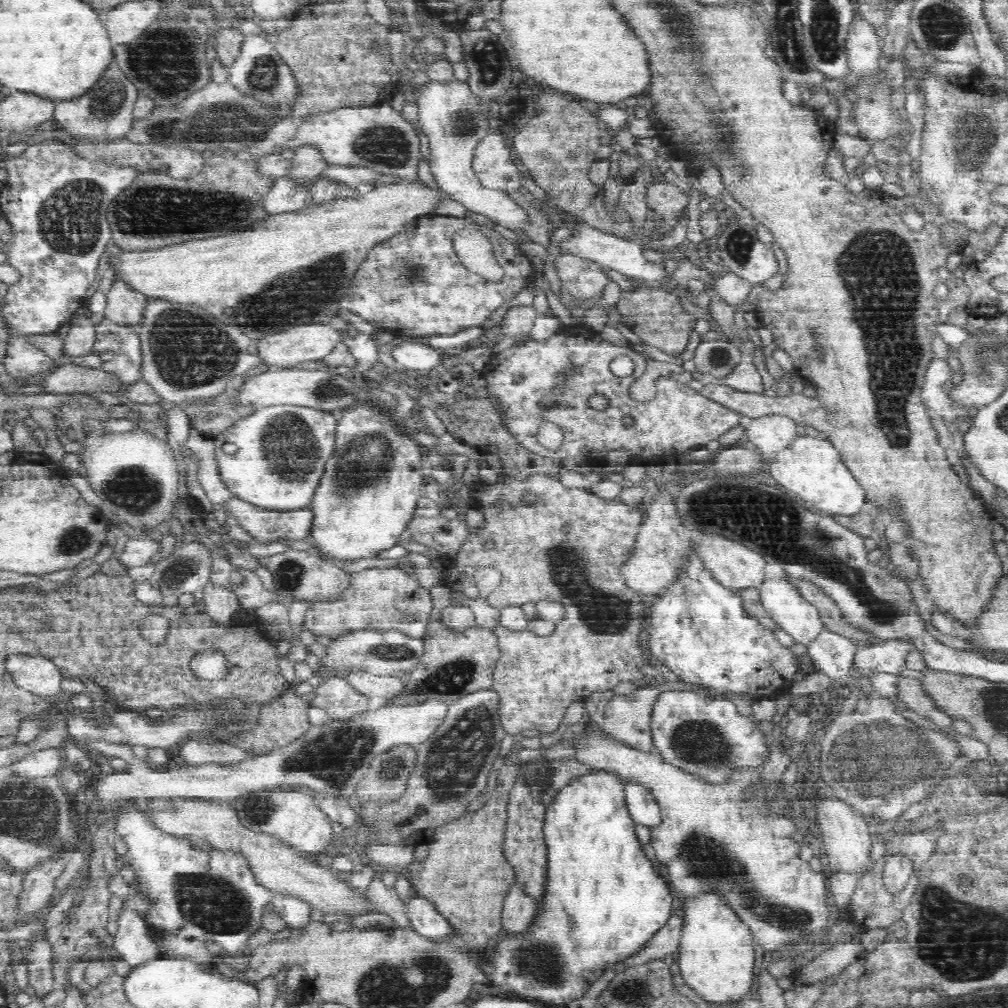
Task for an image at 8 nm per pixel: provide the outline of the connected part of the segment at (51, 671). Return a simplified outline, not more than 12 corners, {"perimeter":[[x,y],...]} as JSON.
{"perimeter":[[14,654],[6,660],[13,681],[53,699],[63,673],[44,656]]}

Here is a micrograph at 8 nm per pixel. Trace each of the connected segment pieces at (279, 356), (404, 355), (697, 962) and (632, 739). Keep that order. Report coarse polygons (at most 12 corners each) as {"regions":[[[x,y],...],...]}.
{"regions":[[[324,323],[259,336],[258,357],[294,367],[343,341]],[[402,342],[392,355],[399,368],[411,373],[441,364],[439,350]],[[718,895],[681,902],[675,958],[717,1006],[754,980],[750,927]],[[638,685],[614,695],[600,730],[658,753],[651,716],[660,692]]]}

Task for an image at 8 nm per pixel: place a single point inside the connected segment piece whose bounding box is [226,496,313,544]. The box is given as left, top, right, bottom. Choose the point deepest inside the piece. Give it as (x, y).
(265, 525)

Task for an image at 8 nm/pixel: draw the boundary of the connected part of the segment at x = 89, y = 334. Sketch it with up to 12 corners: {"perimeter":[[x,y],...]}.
{"perimeter":[[74,316],[64,349],[67,358],[93,352],[95,325]]}

